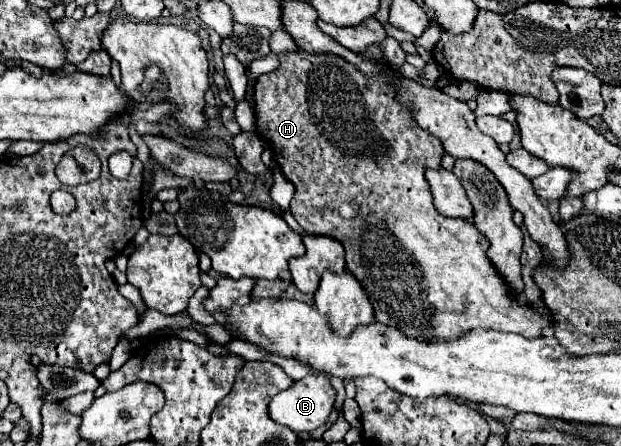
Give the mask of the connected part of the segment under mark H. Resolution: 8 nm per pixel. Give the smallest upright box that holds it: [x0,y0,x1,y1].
[255,50,551,340]

